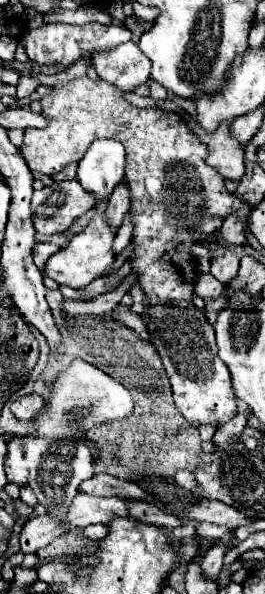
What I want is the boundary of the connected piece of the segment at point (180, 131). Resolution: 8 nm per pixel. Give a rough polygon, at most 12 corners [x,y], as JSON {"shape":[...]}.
{"shape":[[88,75],[40,99],[22,155],[54,175],[126,147],[132,271],[190,301],[190,245],[242,207],[172,111]]}

